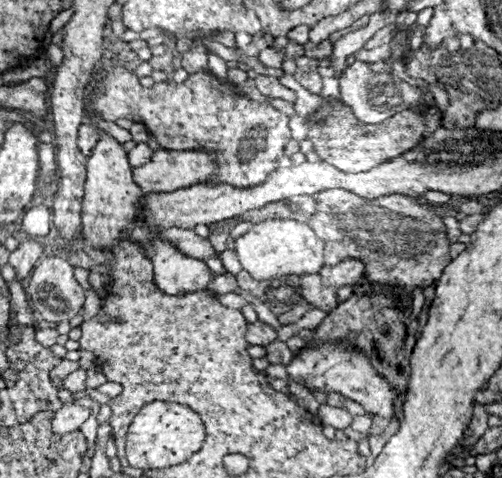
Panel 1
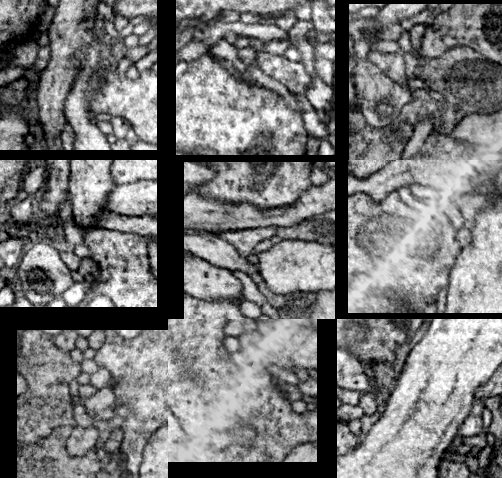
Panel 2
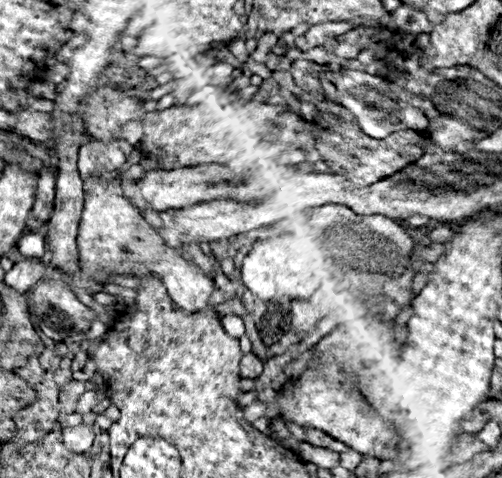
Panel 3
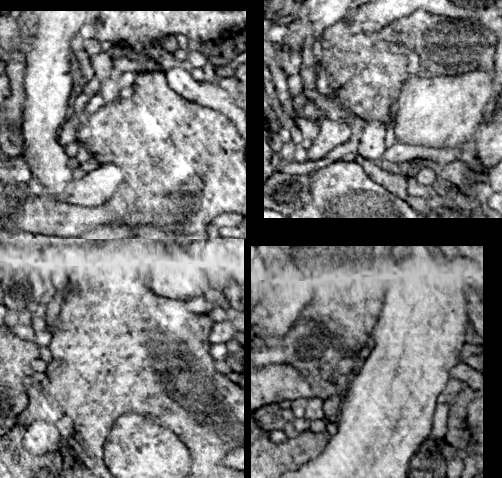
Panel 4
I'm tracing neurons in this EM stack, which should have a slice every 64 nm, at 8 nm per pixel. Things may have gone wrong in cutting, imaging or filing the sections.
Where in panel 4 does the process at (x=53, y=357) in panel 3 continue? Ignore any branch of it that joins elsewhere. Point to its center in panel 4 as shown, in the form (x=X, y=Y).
(x=12, y=318)

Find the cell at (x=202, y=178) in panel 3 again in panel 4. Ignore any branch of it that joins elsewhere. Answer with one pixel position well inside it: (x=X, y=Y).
(x=95, y=188)

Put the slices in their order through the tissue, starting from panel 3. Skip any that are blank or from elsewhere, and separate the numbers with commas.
3, 1, 2, 4

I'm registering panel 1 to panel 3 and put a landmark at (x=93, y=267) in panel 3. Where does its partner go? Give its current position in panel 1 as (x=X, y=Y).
(x=93, y=247)

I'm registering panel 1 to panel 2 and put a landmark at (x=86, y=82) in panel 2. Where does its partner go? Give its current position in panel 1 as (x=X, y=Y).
(x=99, y=87)

